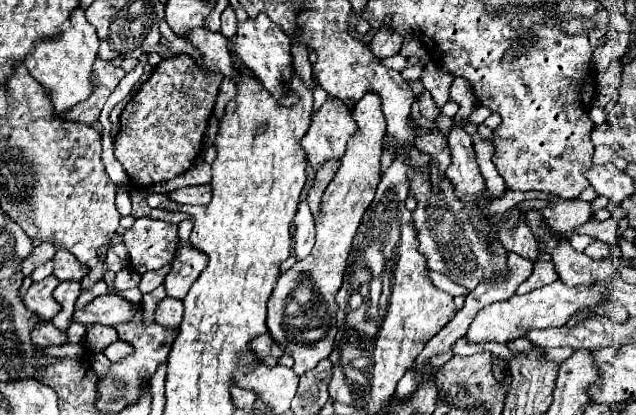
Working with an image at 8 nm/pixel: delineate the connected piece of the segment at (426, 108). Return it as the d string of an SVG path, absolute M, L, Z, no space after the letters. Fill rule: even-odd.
M425 89L423 93L418 97L418 99L420 103L421 115L432 121L433 123L437 123L437 117L441 115L441 111L433 102L429 91Z

